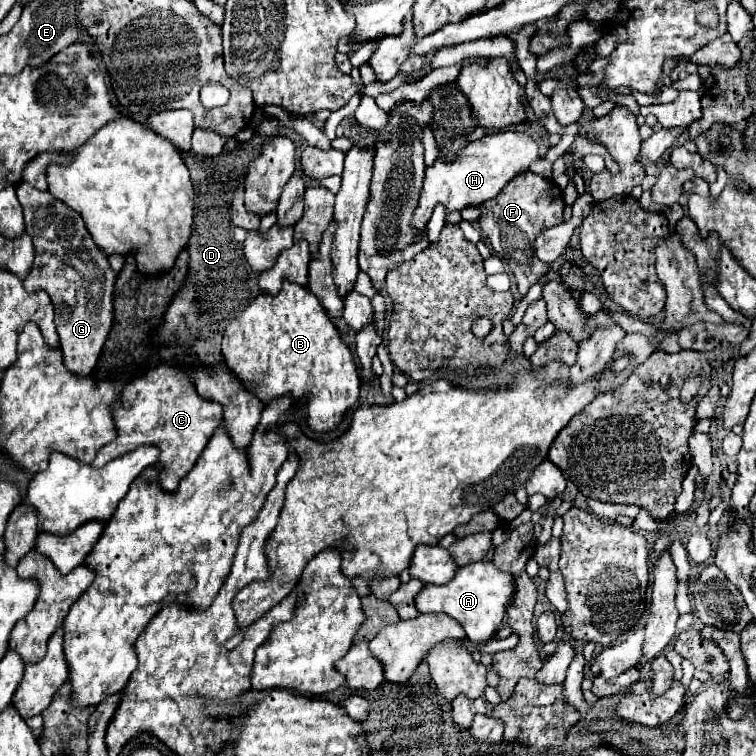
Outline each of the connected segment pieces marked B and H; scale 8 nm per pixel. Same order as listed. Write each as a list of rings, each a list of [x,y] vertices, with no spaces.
[[[297,240],[291,248],[285,248],[279,254],[273,268],[259,276],[263,292],[227,326],[223,334],[223,356],[225,364],[239,374],[245,386],[263,402],[285,394],[291,394],[297,402],[309,392],[307,422],[315,432],[329,432],[357,402],[361,380],[353,352],[341,340],[339,330],[331,324],[319,298],[305,288],[309,260],[311,252],[307,242]]]
[[[503,130],[471,142],[471,146],[463,148],[463,152],[455,162],[445,162],[441,158],[435,160],[433,166],[425,168],[423,192],[413,216],[415,228],[423,230],[427,226],[427,220],[431,218],[431,212],[437,202],[441,202],[447,208],[447,212],[453,212],[495,198],[509,180],[529,170],[529,166],[537,158],[539,158],[539,144],[533,136],[517,130]]]

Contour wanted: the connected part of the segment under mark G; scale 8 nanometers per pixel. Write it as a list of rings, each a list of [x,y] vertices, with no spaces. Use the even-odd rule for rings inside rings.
[[[31,184],[17,186],[17,198],[25,214],[25,230],[33,238],[35,262],[25,278],[27,290],[45,290],[55,308],[55,326],[61,350],[71,372],[89,374],[99,360],[103,344],[113,326],[115,310],[115,278],[107,254],[95,246],[79,212],[71,210],[49,192],[41,192]]]

